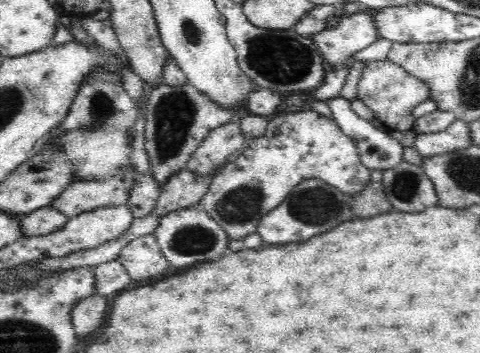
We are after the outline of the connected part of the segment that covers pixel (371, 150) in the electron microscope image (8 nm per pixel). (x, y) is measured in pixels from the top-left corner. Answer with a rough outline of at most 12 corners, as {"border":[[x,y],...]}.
{"border":[[340,95],[327,102],[353,138],[365,167],[387,171],[404,161],[388,130],[359,118]]}

